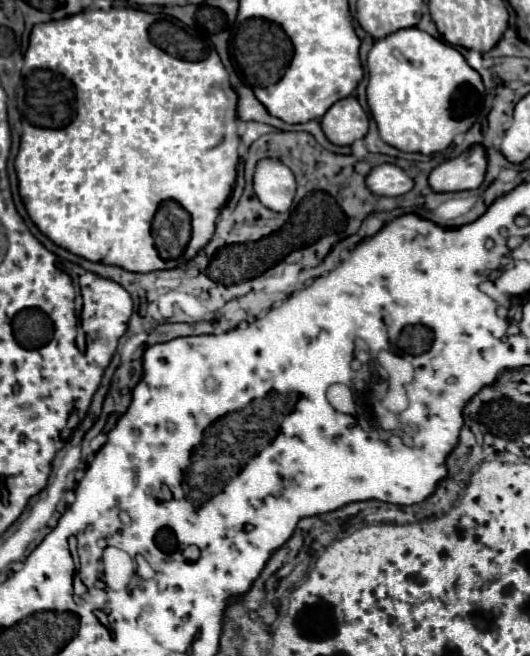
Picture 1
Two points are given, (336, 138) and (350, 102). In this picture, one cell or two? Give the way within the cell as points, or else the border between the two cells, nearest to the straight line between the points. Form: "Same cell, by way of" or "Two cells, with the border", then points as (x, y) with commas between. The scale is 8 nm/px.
Same cell, by way of (345, 120)

